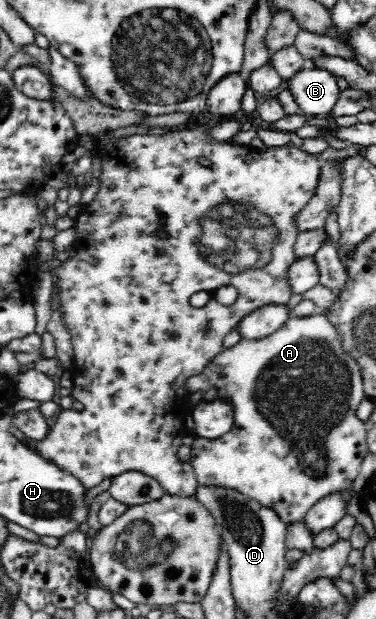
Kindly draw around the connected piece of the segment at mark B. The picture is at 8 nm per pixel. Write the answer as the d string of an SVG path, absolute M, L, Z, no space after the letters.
M313 64L298 70L286 81L287 90L304 115L329 113L339 97L338 78Z

